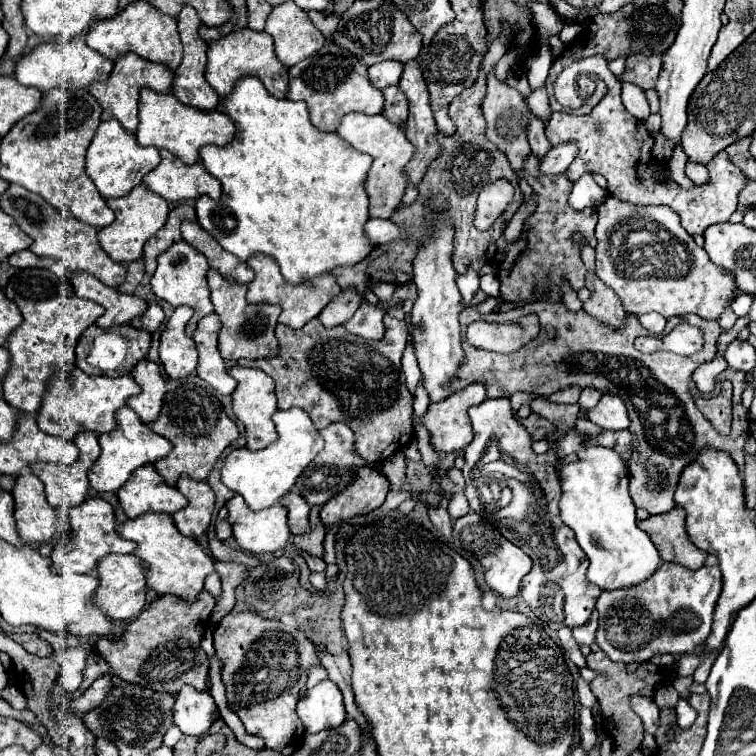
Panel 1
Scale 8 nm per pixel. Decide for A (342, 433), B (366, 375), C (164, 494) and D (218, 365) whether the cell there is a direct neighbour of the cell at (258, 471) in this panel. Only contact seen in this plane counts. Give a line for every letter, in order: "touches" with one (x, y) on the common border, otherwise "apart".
A: touches (311, 461)
B: touches (307, 414)
C: apart
D: apart

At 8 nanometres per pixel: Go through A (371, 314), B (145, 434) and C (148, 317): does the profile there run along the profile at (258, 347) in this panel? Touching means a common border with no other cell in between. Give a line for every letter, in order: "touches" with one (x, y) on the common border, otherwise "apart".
A: apart
B: apart
C: apart

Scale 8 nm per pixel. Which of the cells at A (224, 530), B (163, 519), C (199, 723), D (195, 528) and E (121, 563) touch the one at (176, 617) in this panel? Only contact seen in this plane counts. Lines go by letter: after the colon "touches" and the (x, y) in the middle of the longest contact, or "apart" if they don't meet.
A: apart
B: touches (181, 597)
C: touches (192, 687)
D: apart
E: touches (140, 612)

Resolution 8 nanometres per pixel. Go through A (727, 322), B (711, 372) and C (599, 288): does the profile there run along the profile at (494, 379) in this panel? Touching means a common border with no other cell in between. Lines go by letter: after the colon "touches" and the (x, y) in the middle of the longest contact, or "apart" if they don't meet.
A: touches (719, 325)
B: touches (696, 370)
C: touches (604, 322)

